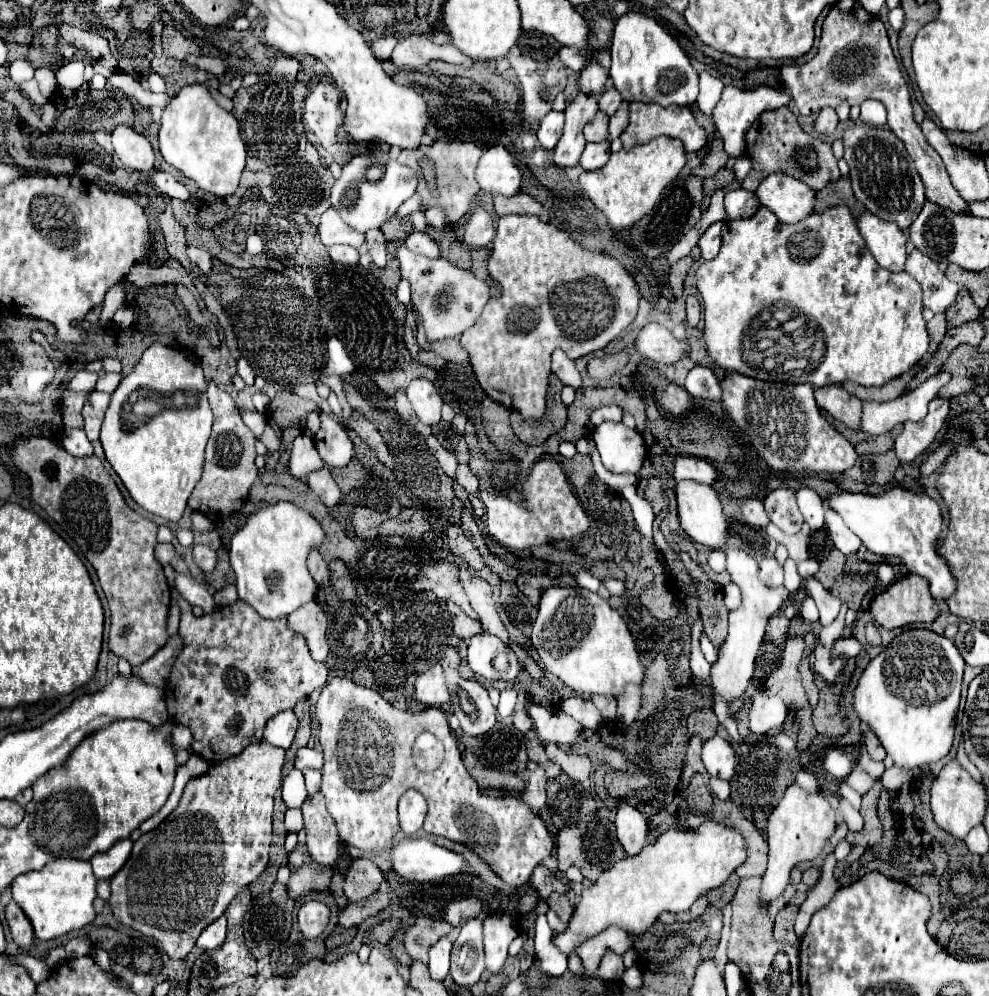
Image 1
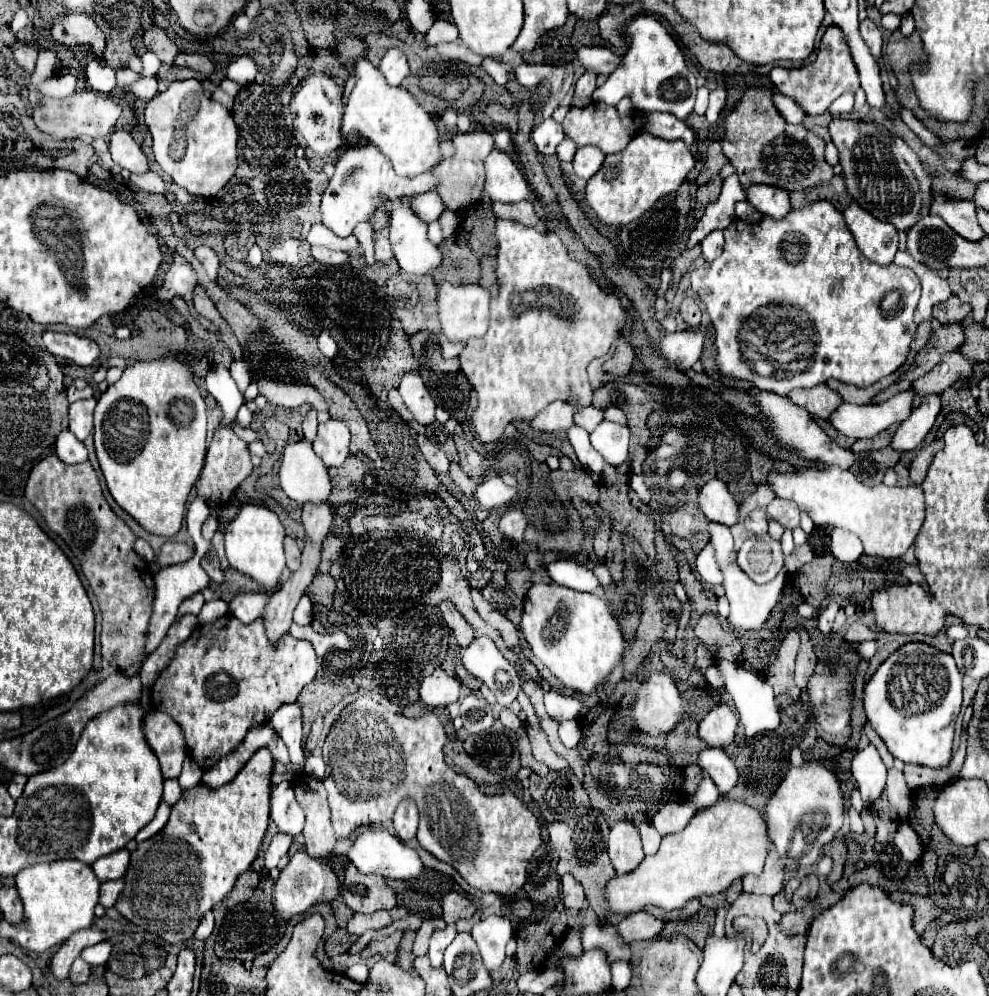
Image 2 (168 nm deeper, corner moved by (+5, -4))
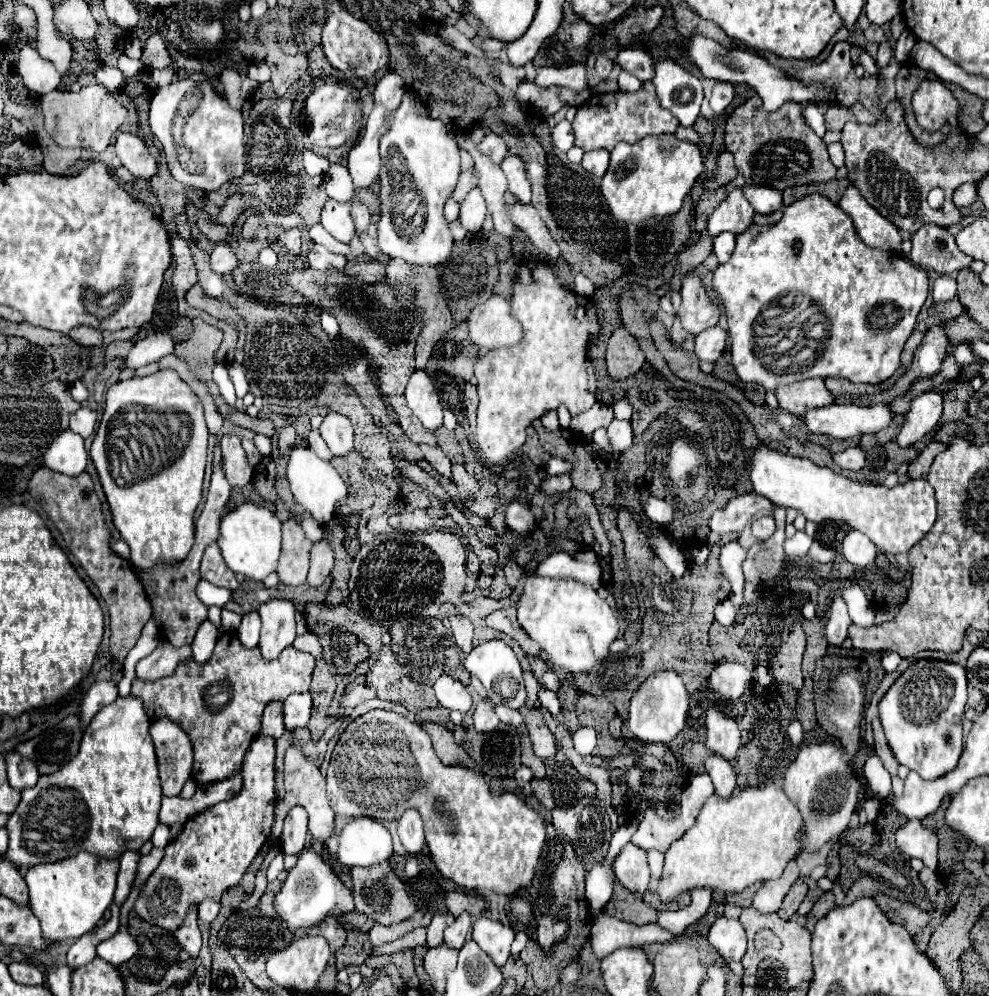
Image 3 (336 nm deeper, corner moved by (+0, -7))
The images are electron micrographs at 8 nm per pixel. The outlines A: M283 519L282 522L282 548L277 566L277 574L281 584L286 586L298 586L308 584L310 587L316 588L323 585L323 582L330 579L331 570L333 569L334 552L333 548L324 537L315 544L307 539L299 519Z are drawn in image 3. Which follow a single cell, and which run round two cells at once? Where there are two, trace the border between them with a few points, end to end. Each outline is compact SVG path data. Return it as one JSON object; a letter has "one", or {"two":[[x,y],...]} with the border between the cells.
{"A":{"two":[[312,544],[309,550],[306,583]]}}

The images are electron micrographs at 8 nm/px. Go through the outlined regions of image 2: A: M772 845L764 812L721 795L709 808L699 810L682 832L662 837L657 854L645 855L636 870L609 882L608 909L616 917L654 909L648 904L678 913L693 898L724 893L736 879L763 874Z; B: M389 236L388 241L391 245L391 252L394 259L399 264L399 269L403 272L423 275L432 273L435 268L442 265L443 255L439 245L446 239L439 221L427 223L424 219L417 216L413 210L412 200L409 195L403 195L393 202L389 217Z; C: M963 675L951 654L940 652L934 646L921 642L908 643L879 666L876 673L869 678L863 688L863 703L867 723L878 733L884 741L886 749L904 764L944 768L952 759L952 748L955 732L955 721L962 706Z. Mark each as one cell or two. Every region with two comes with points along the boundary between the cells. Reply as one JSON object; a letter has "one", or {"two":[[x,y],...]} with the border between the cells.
{"A":"one","B":{"two":[[427,223],[426,232],[428,238],[438,245]]},"C":"one"}

